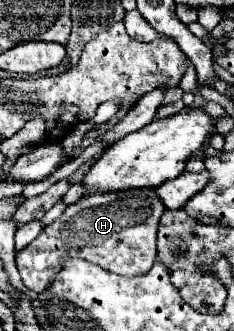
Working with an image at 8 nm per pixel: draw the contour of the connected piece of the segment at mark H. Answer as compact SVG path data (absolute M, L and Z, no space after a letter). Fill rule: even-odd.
M135 188L117 192L91 192L67 206L59 220L45 226L43 232L21 252L17 252L17 268L23 284L33 292L43 292L65 256L85 258L121 276L139 276L153 266L157 256L159 218L167 208L155 188Z

